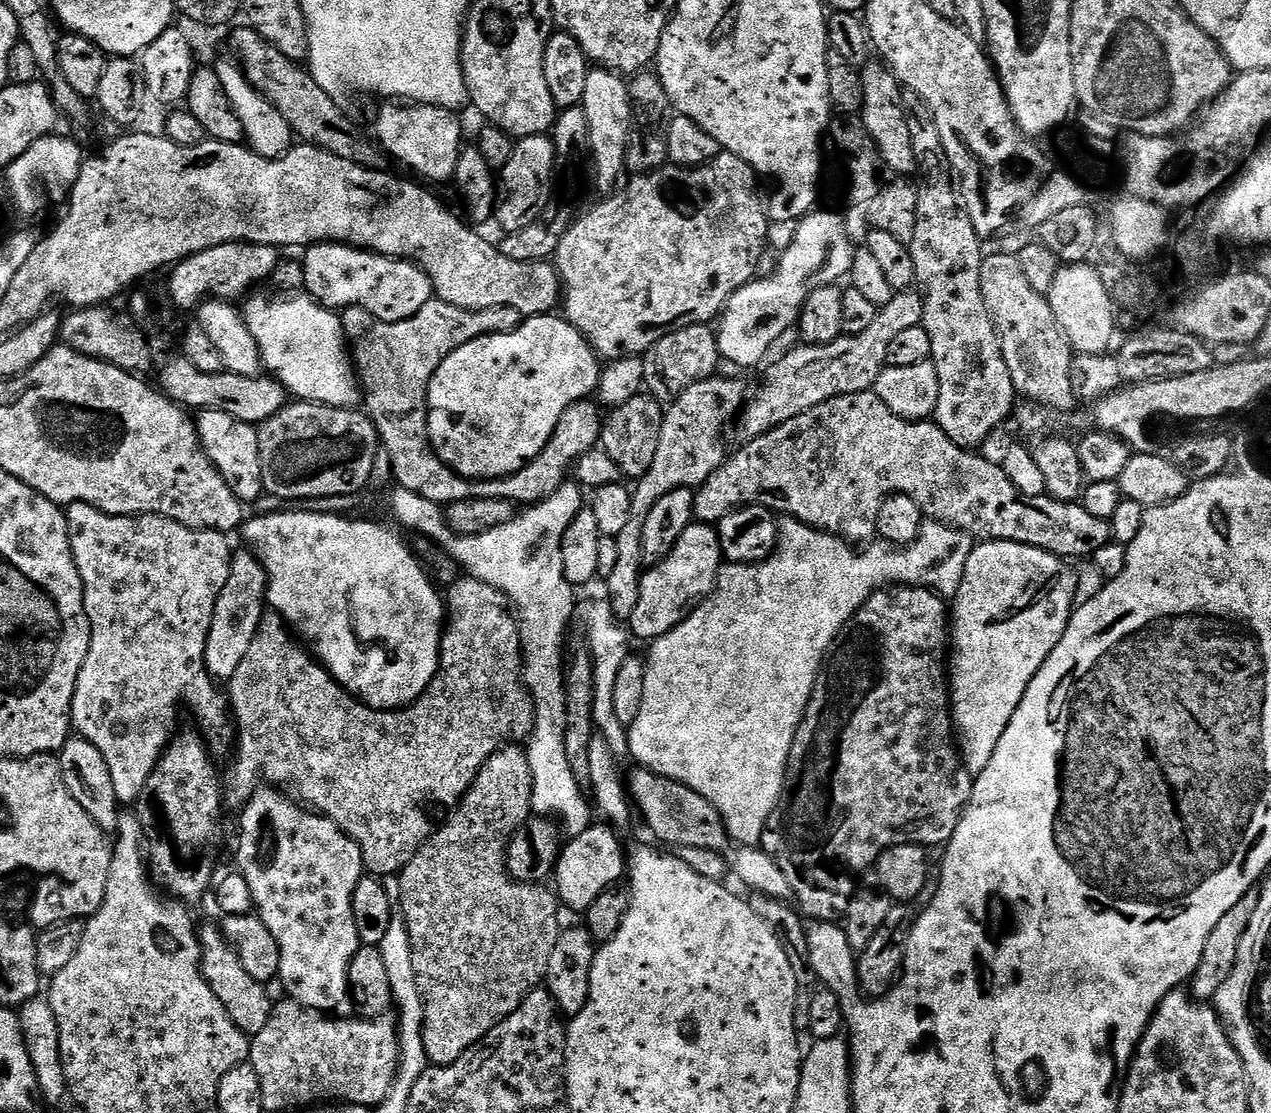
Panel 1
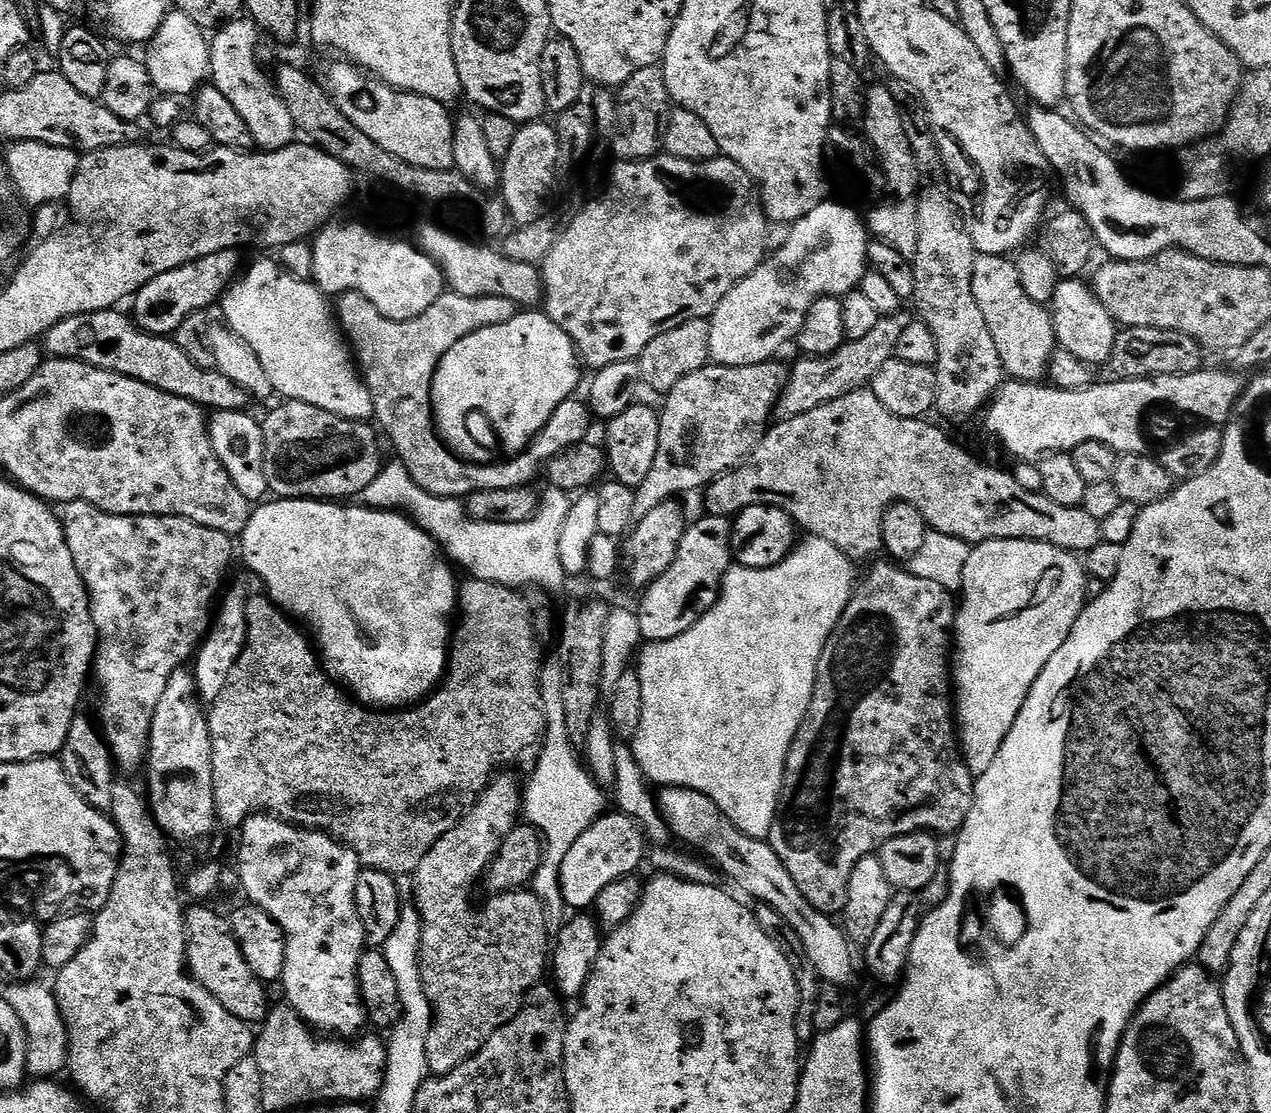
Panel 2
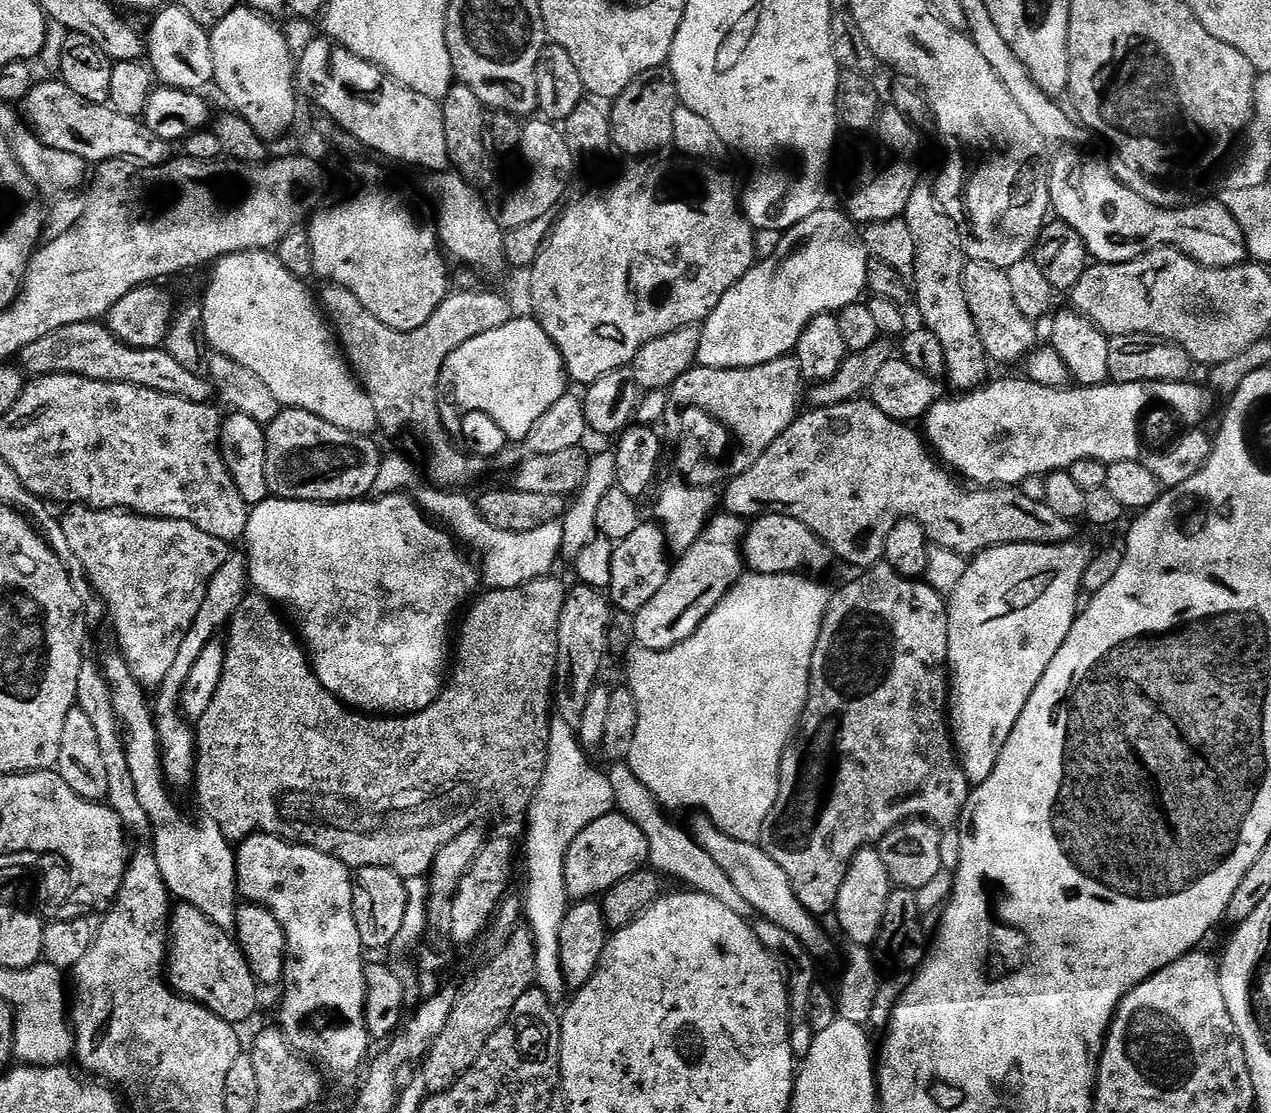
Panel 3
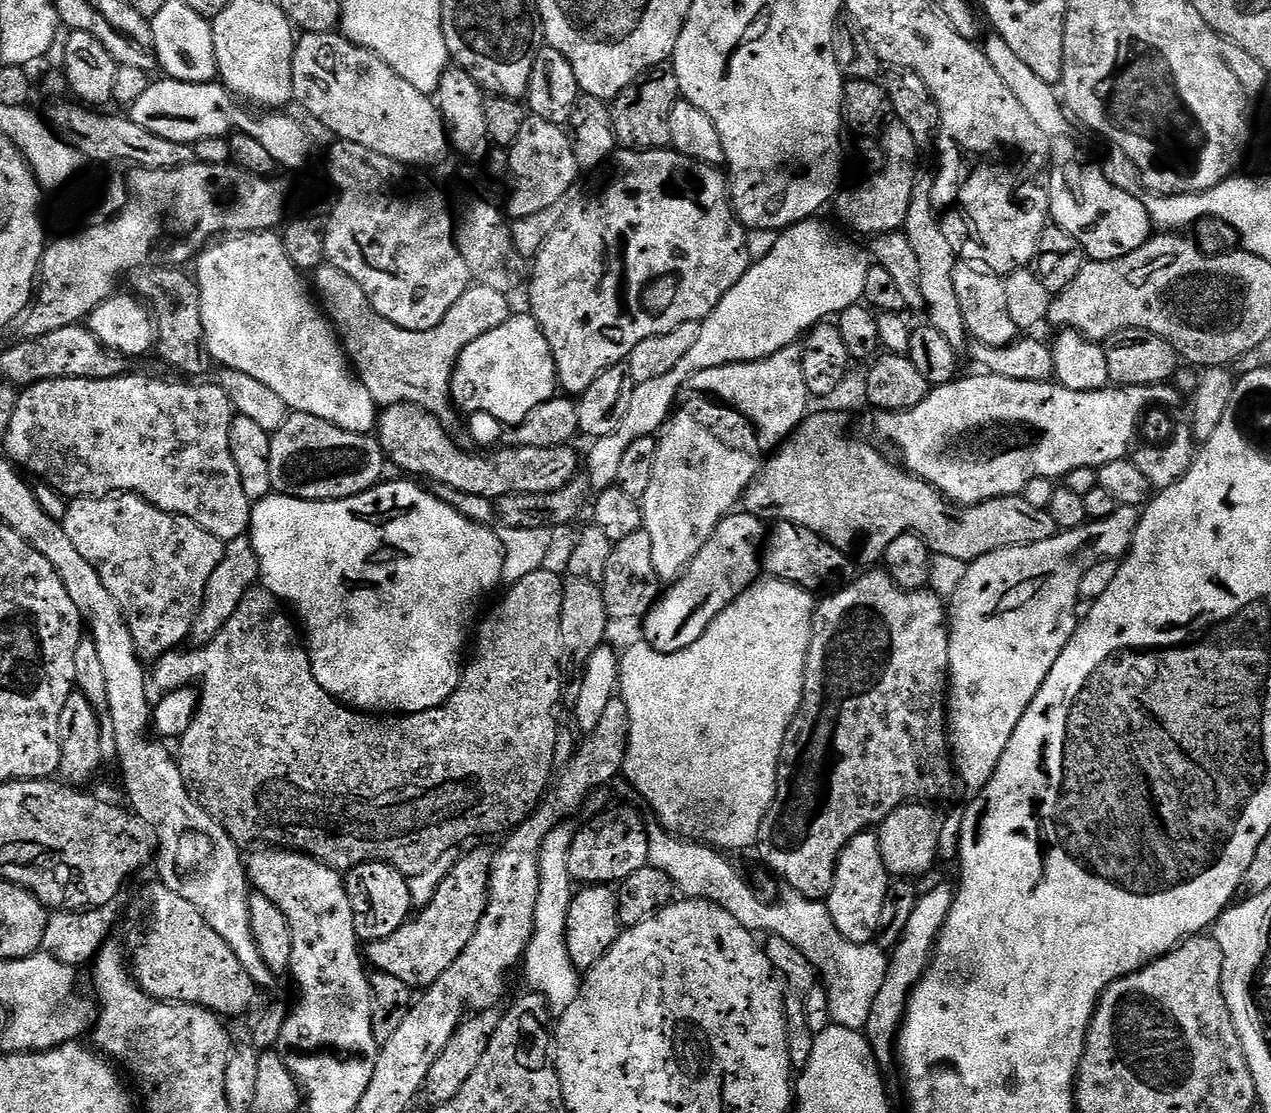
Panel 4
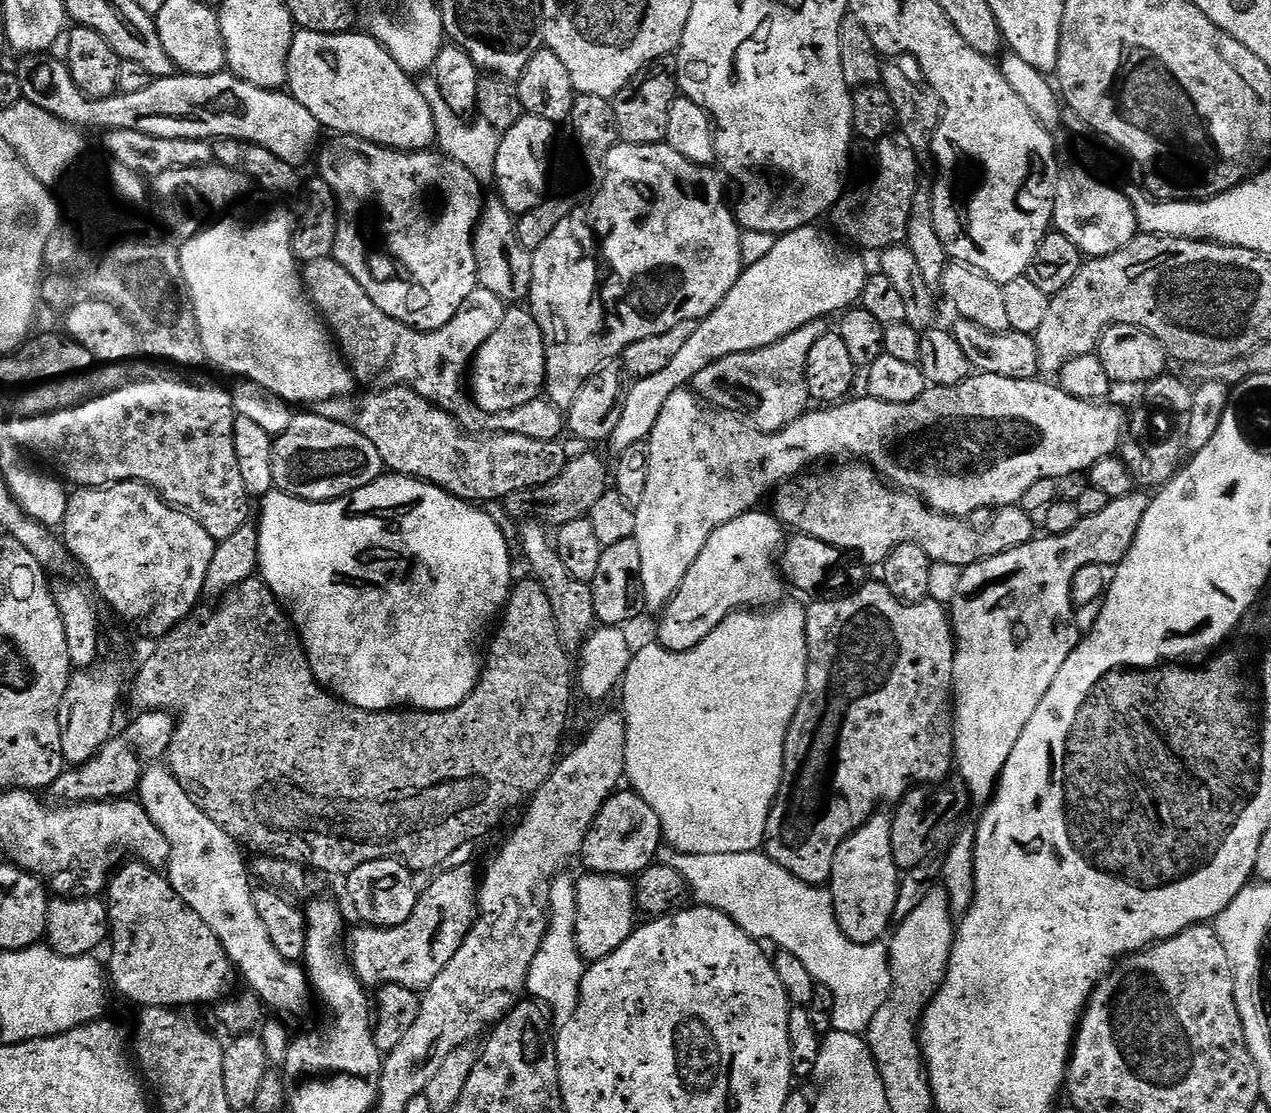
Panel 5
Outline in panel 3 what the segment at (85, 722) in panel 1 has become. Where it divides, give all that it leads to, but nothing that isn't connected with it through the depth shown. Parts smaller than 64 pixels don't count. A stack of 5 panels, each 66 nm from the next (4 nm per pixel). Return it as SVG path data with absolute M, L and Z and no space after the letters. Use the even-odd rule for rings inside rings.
M72 506L65 512L68 513L63 513L62 523L66 540L70 542L75 563L80 563L88 571L93 584L96 586L97 594L101 596L97 597L102 601L107 615L109 617L112 615L112 624L116 627L116 640L120 643L119 653L127 661L134 678L139 684L158 686L166 678L167 672L170 671L170 666L174 666L174 658L178 658L178 650L181 649L182 642L186 642L186 634L190 634L190 630L194 626L194 620L198 618L198 610L202 610L202 598L206 598L206 586L210 586L210 580L214 578L214 574L218 574L218 566L222 566L222 562L226 562L230 551L229 541L222 538L214 538L214 534L206 534L206 530L198 530L198 526L194 526L185 520L175 520L174 518L141 516L127 510L89 508L87 506Z

